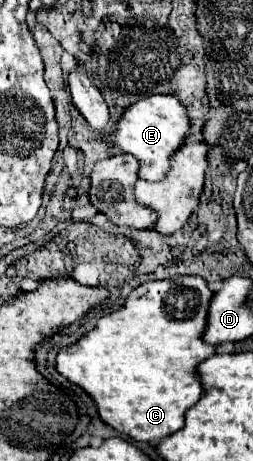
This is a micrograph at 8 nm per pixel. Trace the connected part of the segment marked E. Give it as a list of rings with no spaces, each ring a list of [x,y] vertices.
[[[151,95],[129,105],[121,115],[121,119],[117,121],[115,129],[103,135],[101,141],[111,143],[123,153],[133,155],[139,161],[139,171],[137,171],[139,179],[157,181],[165,177],[169,169],[169,159],[183,145],[187,131],[189,131],[187,107],[183,107],[183,103],[173,95]]]

